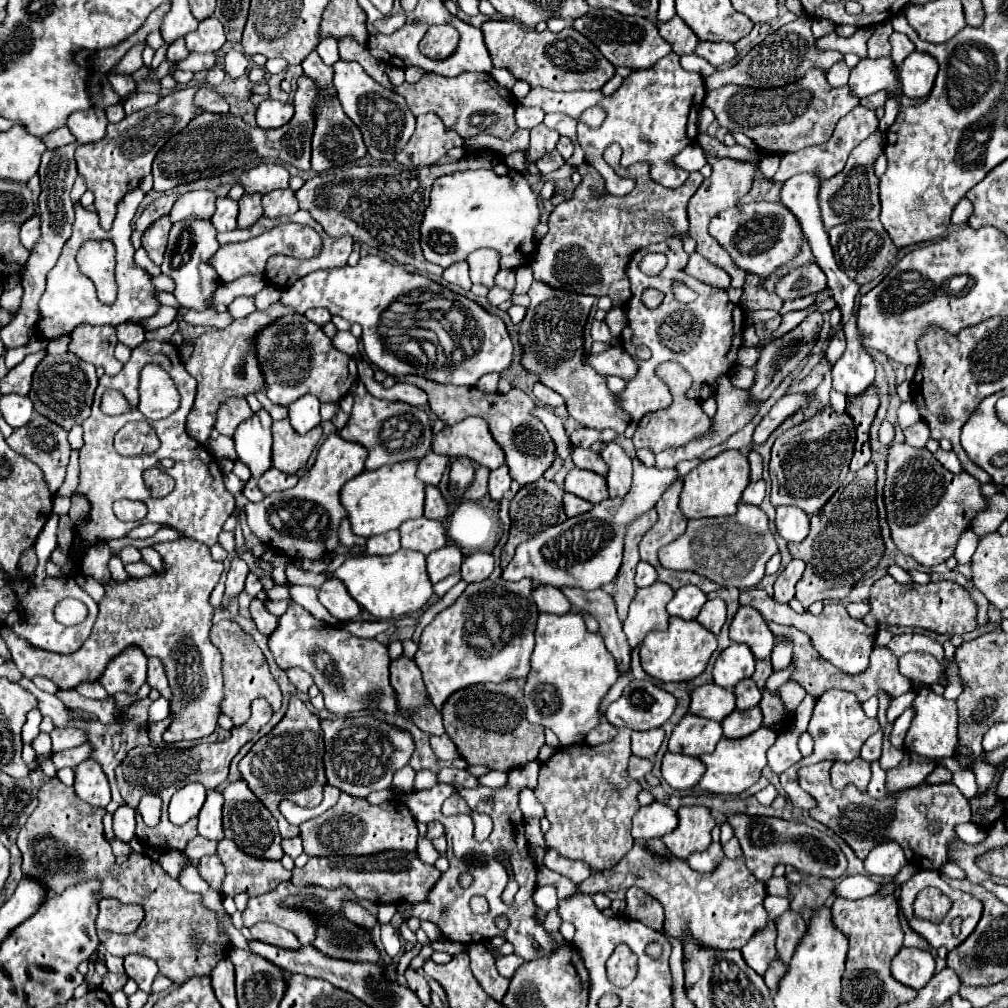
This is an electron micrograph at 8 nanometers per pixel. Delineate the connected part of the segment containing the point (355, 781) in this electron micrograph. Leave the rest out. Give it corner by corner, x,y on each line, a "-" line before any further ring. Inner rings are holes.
339,717
321,721
325,733
325,775
327,783
355,797
367,797
371,791
391,787
393,773
409,763
413,755
413,737
373,717

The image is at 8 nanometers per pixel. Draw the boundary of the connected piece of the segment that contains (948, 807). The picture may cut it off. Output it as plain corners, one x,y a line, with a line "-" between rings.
831,761
803,767
799,771
799,785
817,801
817,805
809,811
809,815
827,825
835,835
839,835
863,861
865,855
883,841
897,841
909,863
921,869
939,871
945,863
949,863
947,849
957,838
954,831
959,823
974,823
969,800
953,783
943,785
927,785
921,783
917,787
909,787
897,793
885,793
881,799
871,797
869,793
859,791
855,785
847,785
845,789
835,789
831,785

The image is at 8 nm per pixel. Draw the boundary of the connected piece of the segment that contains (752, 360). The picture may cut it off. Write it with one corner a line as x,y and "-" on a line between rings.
741,347
739,349
739,365
753,367
759,359
759,347

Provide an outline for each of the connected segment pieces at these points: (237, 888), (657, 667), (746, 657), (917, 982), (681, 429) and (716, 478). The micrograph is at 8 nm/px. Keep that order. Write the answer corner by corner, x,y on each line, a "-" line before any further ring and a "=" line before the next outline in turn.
223,839
219,843
217,855
227,869
227,877
222,884
225,897
242,892
248,893
249,897
256,897
272,891
292,876
291,871
284,869
280,861
255,859
253,855
239,851
231,839
=
671,617
667,631
653,631
641,643
641,667
659,681
691,681
701,675
709,657
717,649
717,637
711,635
699,621
=
731,643
715,661
713,681
719,687
733,689
739,681
751,677
755,671
755,657
751,649
741,643
=
901,949
891,963
891,975
911,987
911,989
921,989
931,981
935,975
935,959
929,951
921,949
=
681,395
681,397
675,397
669,407
649,413
639,421
637,431
633,435
633,445
635,449
647,447
653,453
661,453
665,449
683,447
689,441
699,439
699,435
705,435
709,427
711,427
711,419
703,413
701,403
695,403
693,399
687,399
685,395
=
729,449
719,453
713,459
701,461
685,479
683,479
683,491
679,507
687,519
699,519
699,517
721,517
721,515
733,515
737,511
739,499
743,489
749,485
749,463
747,457
737,451

